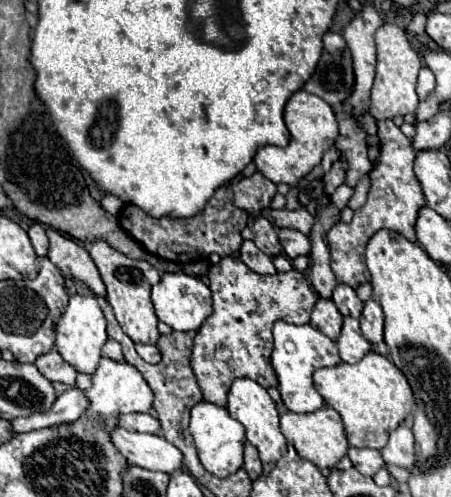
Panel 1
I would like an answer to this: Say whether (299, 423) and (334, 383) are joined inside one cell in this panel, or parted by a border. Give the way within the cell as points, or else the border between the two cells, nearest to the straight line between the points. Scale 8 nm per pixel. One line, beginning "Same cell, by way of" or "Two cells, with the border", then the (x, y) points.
Two cells, with the border (325, 405), (331, 406), (340, 414), (349, 445)

